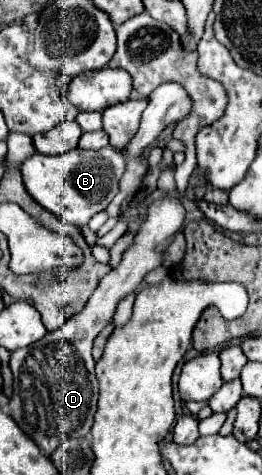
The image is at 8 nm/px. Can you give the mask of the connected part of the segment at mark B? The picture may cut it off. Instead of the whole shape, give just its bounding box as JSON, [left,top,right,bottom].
[22,146,126,226]

